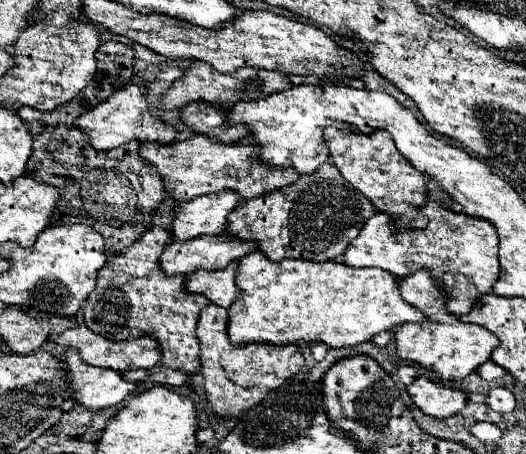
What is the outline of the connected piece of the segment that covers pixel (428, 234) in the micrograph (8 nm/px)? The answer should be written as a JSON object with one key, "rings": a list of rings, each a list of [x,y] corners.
{"rings":[[[427,202],[421,210],[429,218],[429,224],[421,230],[409,232],[397,232],[393,228],[393,220],[383,216],[383,212],[377,212],[363,224],[359,236],[351,240],[343,254],[343,262],[353,268],[383,268],[393,276],[399,276],[399,272],[429,270],[449,298],[445,304],[447,312],[453,316],[467,314],[471,304],[475,304],[479,296],[491,292],[491,286],[499,278],[499,240],[495,236],[495,228],[491,228],[487,220],[471,220],[471,216],[455,214],[437,202]]]}

